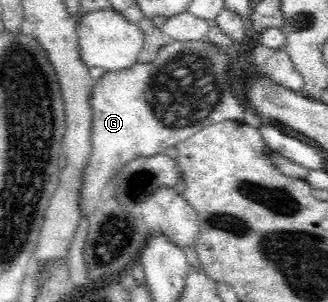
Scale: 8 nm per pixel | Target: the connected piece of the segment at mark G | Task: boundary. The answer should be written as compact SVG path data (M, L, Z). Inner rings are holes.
M174 40L169 42L168 45L159 48L155 60L147 63L135 63L131 68L123 68L123 70L115 70L115 72L105 72L103 79L97 80L90 90L90 111L92 119L91 127L91 142L92 149L87 159L84 171L82 172L82 187L80 196L80 209L83 215L88 220L88 232L86 240L84 241L84 256L87 260L87 272L89 272L89 280L97 286L105 284L105 280L109 280L111 276L115 274L121 274L121 272L127 272L127 268L130 268L132 263L136 260L137 256L141 253L141 250L145 248L146 234L139 228L139 220L135 218L135 222L125 222L127 220L127 212L123 205L119 203L115 194L117 194L117 185L113 183L113 178L131 162L139 157L148 157L156 155L157 153L164 152L169 146L176 146L177 143L187 140L190 136L195 135L197 132L203 130L211 124L217 124L224 120L242 120L244 118L245 107L242 99L237 95L235 90L235 83L233 83L232 70L237 67L236 55L234 50L223 51L218 46L204 40L197 40L197 42L175 42Z

